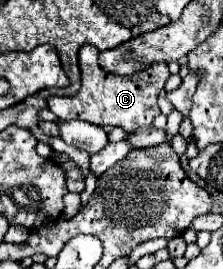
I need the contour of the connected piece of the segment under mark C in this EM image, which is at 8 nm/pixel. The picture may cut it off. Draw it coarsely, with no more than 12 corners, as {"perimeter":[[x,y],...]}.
{"perimeter":[[78,54],[80,92],[48,98],[60,120],[150,128],[170,76],[158,62],[132,76]]}

